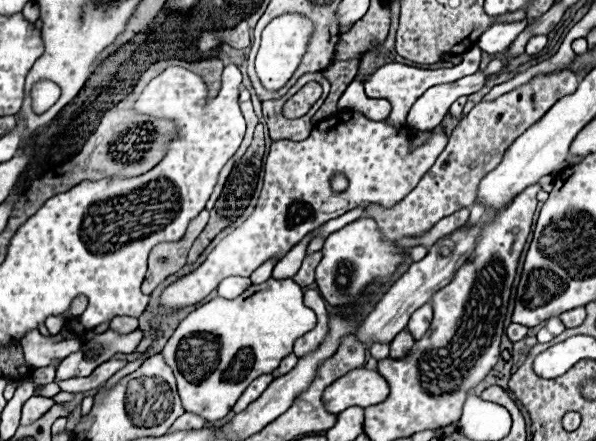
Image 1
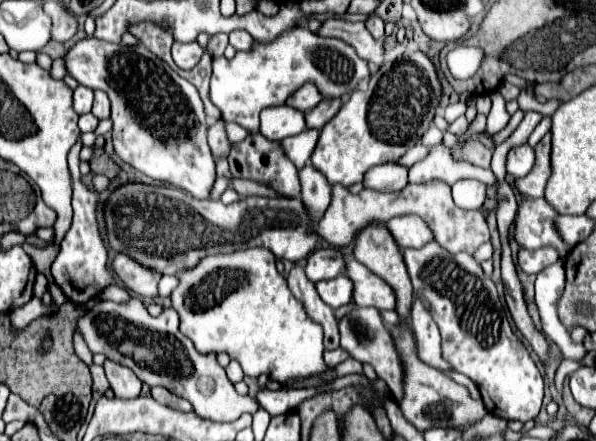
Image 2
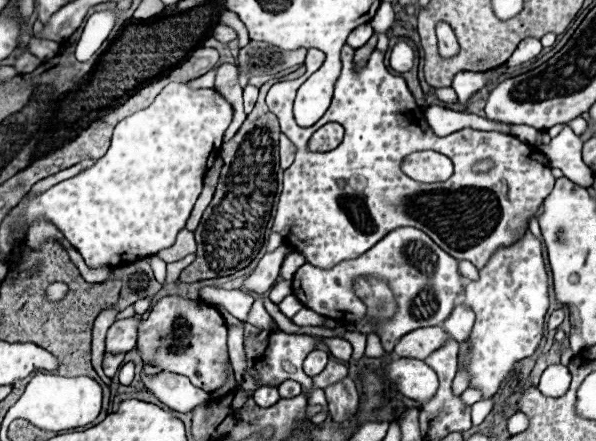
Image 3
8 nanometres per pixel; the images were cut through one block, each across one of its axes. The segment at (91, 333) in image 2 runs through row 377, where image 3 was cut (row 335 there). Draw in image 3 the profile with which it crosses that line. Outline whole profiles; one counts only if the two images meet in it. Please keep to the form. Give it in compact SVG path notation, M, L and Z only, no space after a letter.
M164 296L150 308L148 318L138 322L136 348L144 364L184 374L198 388L214 392L226 382L226 336L226 322L214 306L180 296Z

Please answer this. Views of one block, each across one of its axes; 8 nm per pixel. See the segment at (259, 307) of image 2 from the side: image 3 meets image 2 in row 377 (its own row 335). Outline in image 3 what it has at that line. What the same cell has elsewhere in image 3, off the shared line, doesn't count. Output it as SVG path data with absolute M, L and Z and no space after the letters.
M274 330L268 338L258 340L256 334L248 336L244 340L244 352L246 352L246 364L248 364L248 372L252 372L252 376L256 376L256 380L260 380L262 384L282 384L286 380L293 380L302 384L303 392L309 395L308 403L310 405L320 405L327 409L328 402L324 391L315 389L312 386L312 378L307 376L303 371L303 362L308 356L308 352L316 350L316 344L326 344L329 352L337 359L347 362L352 356L352 346L350 342L342 340L342 338L314 338L308 334L288 334L284 330Z

